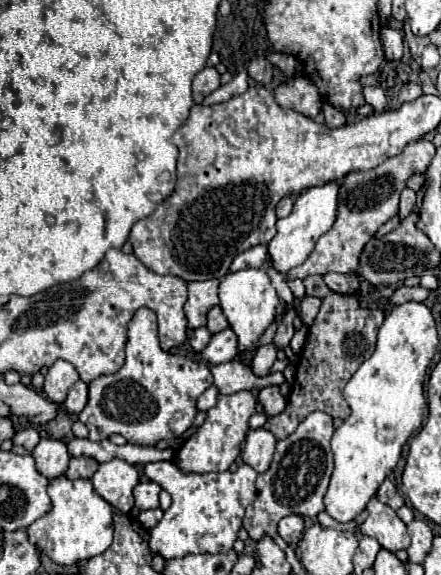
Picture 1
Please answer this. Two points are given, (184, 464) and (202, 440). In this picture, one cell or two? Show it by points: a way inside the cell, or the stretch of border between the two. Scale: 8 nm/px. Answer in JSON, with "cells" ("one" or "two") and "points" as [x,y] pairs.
{"cells":"one","points":[[186,463]]}

